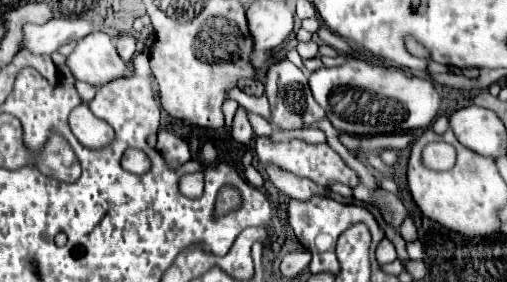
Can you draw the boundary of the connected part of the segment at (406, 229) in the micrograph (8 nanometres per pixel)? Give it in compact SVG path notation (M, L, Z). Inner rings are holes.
M406 216L406 218L402 220L402 224L400 224L400 234L402 234L402 238L404 238L406 242L416 240L416 226L414 226L414 222L412 222L410 216Z

